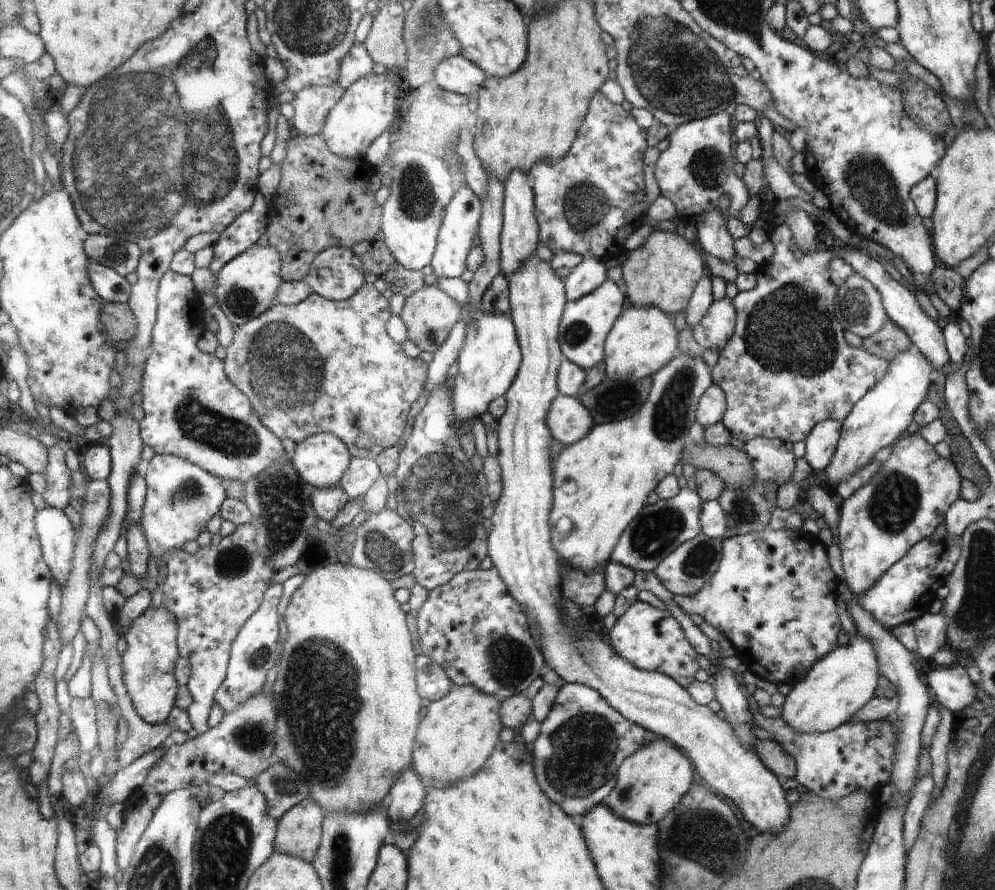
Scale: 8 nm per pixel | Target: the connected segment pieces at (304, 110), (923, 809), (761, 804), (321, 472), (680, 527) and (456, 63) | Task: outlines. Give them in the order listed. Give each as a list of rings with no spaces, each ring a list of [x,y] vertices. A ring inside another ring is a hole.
[[[334,84],[328,87],[308,85],[294,93],[293,132],[297,136],[319,135],[329,111],[338,103],[343,92],[338,84]]]
[[[926,774],[926,776],[918,778],[911,793],[912,798],[910,798],[905,808],[903,817],[903,836],[907,852],[913,846],[915,838],[918,837],[922,818],[927,814],[927,809],[933,800],[934,780],[931,774]]]
[[[515,170],[503,185],[503,224],[501,229],[501,274],[509,285],[509,308],[512,323],[522,348],[522,365],[511,389],[506,395],[506,412],[497,420],[499,459],[502,468],[503,493],[498,505],[490,508],[492,531],[488,542],[488,556],[494,563],[507,590],[514,596],[516,603],[525,612],[527,619],[536,625],[540,638],[540,647],[548,666],[566,683],[577,683],[591,687],[599,692],[611,706],[632,723],[646,730],[650,735],[674,742],[695,764],[696,772],[712,789],[733,800],[744,814],[744,818],[754,824],[760,832],[780,832],[788,822],[788,802],[786,794],[778,784],[778,778],[764,766],[758,754],[750,745],[743,744],[735,728],[726,719],[718,718],[707,705],[700,705],[691,698],[686,688],[675,679],[657,671],[646,671],[621,658],[611,646],[608,646],[596,633],[580,607],[569,602],[562,594],[560,577],[560,556],[552,547],[550,515],[554,509],[554,458],[552,444],[554,436],[547,426],[547,414],[552,402],[559,394],[558,377],[560,366],[564,362],[562,347],[559,343],[559,326],[562,324],[563,311],[566,309],[566,287],[554,268],[532,252],[538,244],[538,226],[535,216],[535,192],[529,176],[524,171]]]
[[[317,433],[296,443],[296,449],[290,454],[293,468],[308,485],[315,489],[326,489],[338,484],[348,468],[351,458],[346,444],[331,433]]]
[[[682,488],[678,494],[670,499],[660,499],[656,504],[644,506],[644,514],[640,514],[640,518],[636,518],[636,522],[632,522],[632,526],[628,526],[628,534],[624,534],[624,538],[620,538],[620,546],[616,546],[616,563],[622,564],[631,570],[636,571],[654,571],[656,566],[664,558],[667,558],[678,546],[684,542],[693,540],[702,531],[699,518],[702,516],[703,501],[698,494],[690,488]]]
[[[461,55],[442,60],[433,71],[433,83],[438,88],[449,91],[455,96],[477,97],[486,82],[485,74],[475,63],[470,63]]]

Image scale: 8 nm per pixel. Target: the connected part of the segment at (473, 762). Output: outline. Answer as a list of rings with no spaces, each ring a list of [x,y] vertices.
[[[453,685],[449,693],[441,700],[432,701],[426,708],[426,716],[418,724],[414,754],[412,754],[414,771],[420,774],[420,778],[424,778],[426,786],[452,784],[452,782],[464,780],[464,778],[476,774],[480,768],[484,768],[484,764],[490,759],[492,750],[495,750],[497,746],[498,734],[501,734],[500,730],[502,730],[502,719],[498,716],[498,710],[501,710],[500,700],[471,685]]]

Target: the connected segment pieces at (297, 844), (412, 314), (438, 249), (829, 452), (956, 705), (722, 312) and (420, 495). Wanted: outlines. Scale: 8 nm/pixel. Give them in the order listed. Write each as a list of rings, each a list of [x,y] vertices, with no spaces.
[[[313,799],[294,806],[279,821],[275,851],[299,857],[312,863],[322,847],[324,808]]]
[[[425,285],[421,290],[416,290],[406,297],[399,318],[406,326],[407,340],[412,341],[422,352],[432,354],[446,344],[447,338],[450,336],[451,330],[458,324],[461,314],[460,303],[455,302],[439,287]]]
[[[466,182],[460,184],[459,192],[446,209],[442,228],[439,230],[438,245],[435,247],[432,258],[432,271],[436,277],[460,277],[467,269],[467,255],[474,247],[474,239],[479,234],[479,219],[481,216],[481,200],[467,186]]]
[[[828,419],[820,422],[805,441],[804,458],[813,470],[827,470],[839,447],[843,427],[840,421]]]
[[[956,663],[928,672],[926,686],[933,701],[949,708],[953,714],[970,707],[974,701],[976,686],[970,680],[967,669]]]
[[[725,297],[714,301],[707,314],[692,329],[695,342],[707,352],[718,354],[735,334],[736,310]]]
[[[451,384],[441,387],[437,393],[432,393],[426,406],[416,416],[414,430],[407,440],[404,450],[398,458],[398,468],[395,475],[399,488],[397,490],[398,509],[397,514],[411,524],[415,530],[413,546],[414,569],[412,576],[416,585],[420,585],[430,591],[446,585],[460,572],[474,571],[478,568],[480,560],[486,558],[486,530],[482,526],[482,492],[476,484],[476,470],[472,468],[468,456],[462,452],[462,446],[458,444],[457,432],[454,432],[454,407],[452,407],[448,392]]]

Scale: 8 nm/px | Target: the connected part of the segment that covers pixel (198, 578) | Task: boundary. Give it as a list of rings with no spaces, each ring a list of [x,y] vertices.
[[[239,525],[232,535],[224,538],[217,546],[210,544],[200,548],[195,555],[190,555],[184,550],[176,550],[162,561],[157,581],[164,595],[165,608],[179,620],[180,653],[184,657],[191,658],[193,672],[189,688],[195,702],[187,713],[199,735],[204,735],[211,730],[210,714],[212,708],[217,706],[216,698],[220,688],[227,682],[236,636],[248,618],[262,605],[264,594],[272,585],[273,574],[271,563],[257,552],[255,531],[251,525]]]

